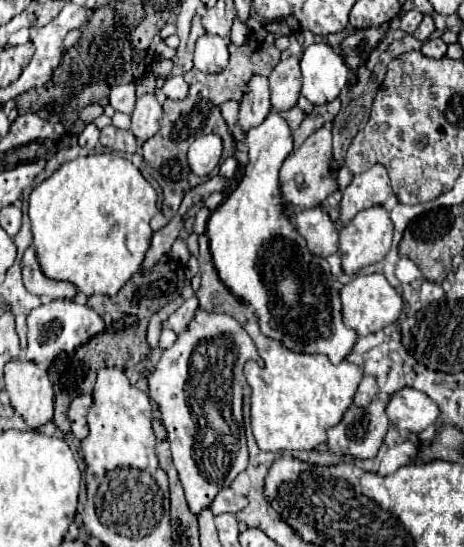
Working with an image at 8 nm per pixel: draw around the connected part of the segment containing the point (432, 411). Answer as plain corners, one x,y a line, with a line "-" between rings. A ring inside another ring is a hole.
403,388
391,394
387,406
385,406
387,418
391,420
393,426
399,430
409,430
409,432
423,432
431,424
435,424
439,410
427,394
415,390
415,388

